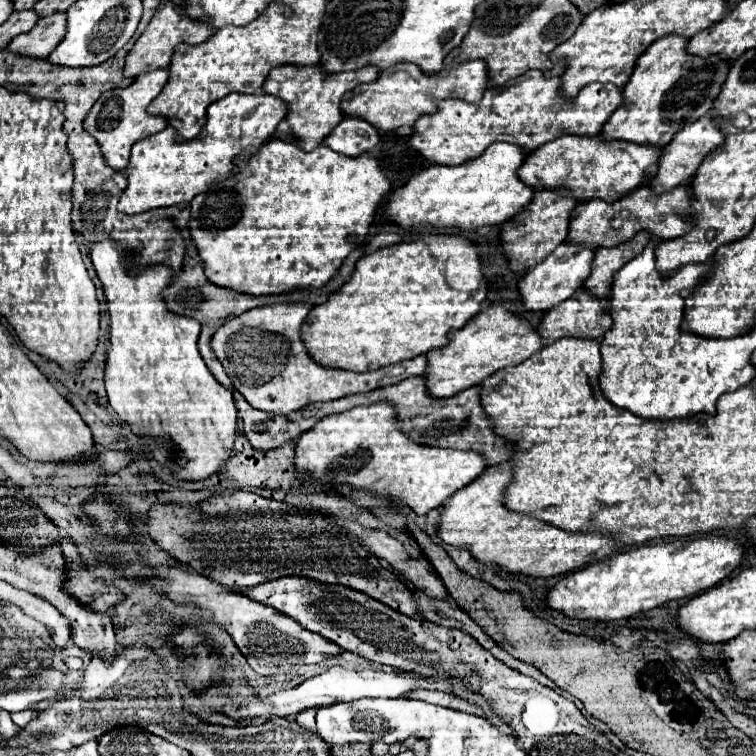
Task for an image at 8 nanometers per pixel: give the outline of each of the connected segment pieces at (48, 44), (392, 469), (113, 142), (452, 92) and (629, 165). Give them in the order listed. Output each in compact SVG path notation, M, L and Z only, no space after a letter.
M57 12L41 18L31 32L17 36L7 46L7 50L23 56L47 58L63 38L65 38L65 12Z
M375 402L357 406L353 410L347 410L343 414L331 414L321 418L311 430L303 432L297 448L295 448L295 466L299 472L309 472L313 478L321 478L325 484L329 482L349 482L355 488L363 488L369 492L377 492L379 496L391 494L395 500L399 500L399 506L409 506L417 514L427 514L431 508L441 506L447 496L453 496L461 488L469 486L481 472L489 468L485 456L473 450L455 450L455 448L437 448L437 446L425 446L409 440L405 432L399 428L397 410L391 402Z
M165 68L145 72L145 74L137 76L135 82L131 86L127 86L127 88L113 88L109 92L103 92L99 96L99 100L95 102L95 106L91 108L91 112L87 114L85 128L99 142L101 152L105 156L105 162L111 168L125 170L125 166L129 164L131 146L137 140L143 140L143 138L147 138L147 136L151 136L155 132L161 132L167 126L167 120L163 116L151 116L147 112L147 106L161 92L167 78L169 78L169 70L165 70Z
M477 58L463 62L455 66L455 70L441 70L437 74L421 72L411 62L399 62L379 74L379 78L371 84L361 84L355 90L347 92L343 96L341 108L347 116L357 116L367 122L371 122L377 130L395 130L399 126L413 126L419 116L437 112L437 100L449 100L449 98L461 98L465 102L477 102L481 100L483 92L487 90L487 64Z
M565 134L533 150L525 164L519 168L519 178L525 180L531 188L567 188L573 190L579 202L601 198L613 202L615 198L625 196L657 174L661 158L661 148L653 144L633 144L625 140L607 140L599 136L575 136Z

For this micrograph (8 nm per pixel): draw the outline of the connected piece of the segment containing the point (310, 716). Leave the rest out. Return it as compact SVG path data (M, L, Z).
M311 708L301 712L296 716L296 722L303 728L310 730L313 734L318 735L316 730L315 715L319 708Z

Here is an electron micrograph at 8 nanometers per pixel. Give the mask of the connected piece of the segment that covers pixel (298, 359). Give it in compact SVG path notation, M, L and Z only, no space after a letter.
M307 302L251 308L249 312L227 320L213 334L211 346L217 358L233 380L233 386L251 406L267 412L287 414L311 402L329 402L349 394L371 392L375 388L391 386L409 376L421 376L427 370L425 354L371 372L349 372L321 366L309 356L301 340L301 324L305 322L311 308L313 306Z

